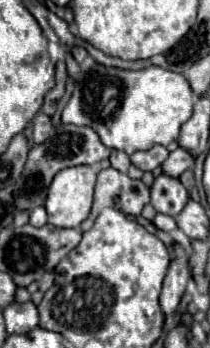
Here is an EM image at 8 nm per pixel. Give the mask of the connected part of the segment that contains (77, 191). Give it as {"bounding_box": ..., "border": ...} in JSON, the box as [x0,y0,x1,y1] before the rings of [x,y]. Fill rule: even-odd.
{"bounding_box":[45,167,99,227],"border":[[[67,167],[55,175],[49,185],[45,209],[49,223],[55,227],[79,227],[87,219],[93,201],[93,187],[99,167]]]}

